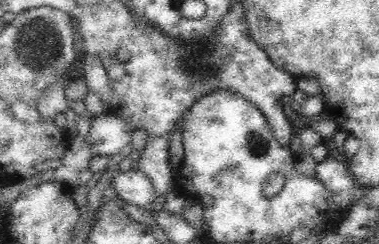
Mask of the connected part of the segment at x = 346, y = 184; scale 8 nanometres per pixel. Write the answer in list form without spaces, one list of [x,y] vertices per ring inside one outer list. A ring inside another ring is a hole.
[[[327,156],[316,166],[316,177],[331,193],[333,203],[339,207],[338,214],[351,204],[352,196],[357,192],[358,185],[354,181],[354,173],[349,170],[345,161]]]

